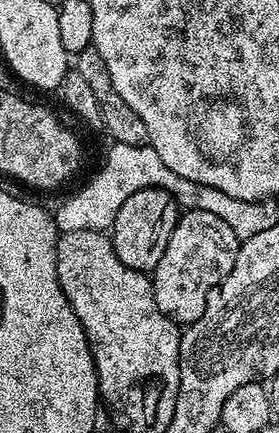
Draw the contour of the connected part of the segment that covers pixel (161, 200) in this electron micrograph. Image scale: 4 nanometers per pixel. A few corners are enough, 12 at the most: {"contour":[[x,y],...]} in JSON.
{"contour":[[162,188],[135,190],[111,229],[131,270],[159,266],[179,215]]}

